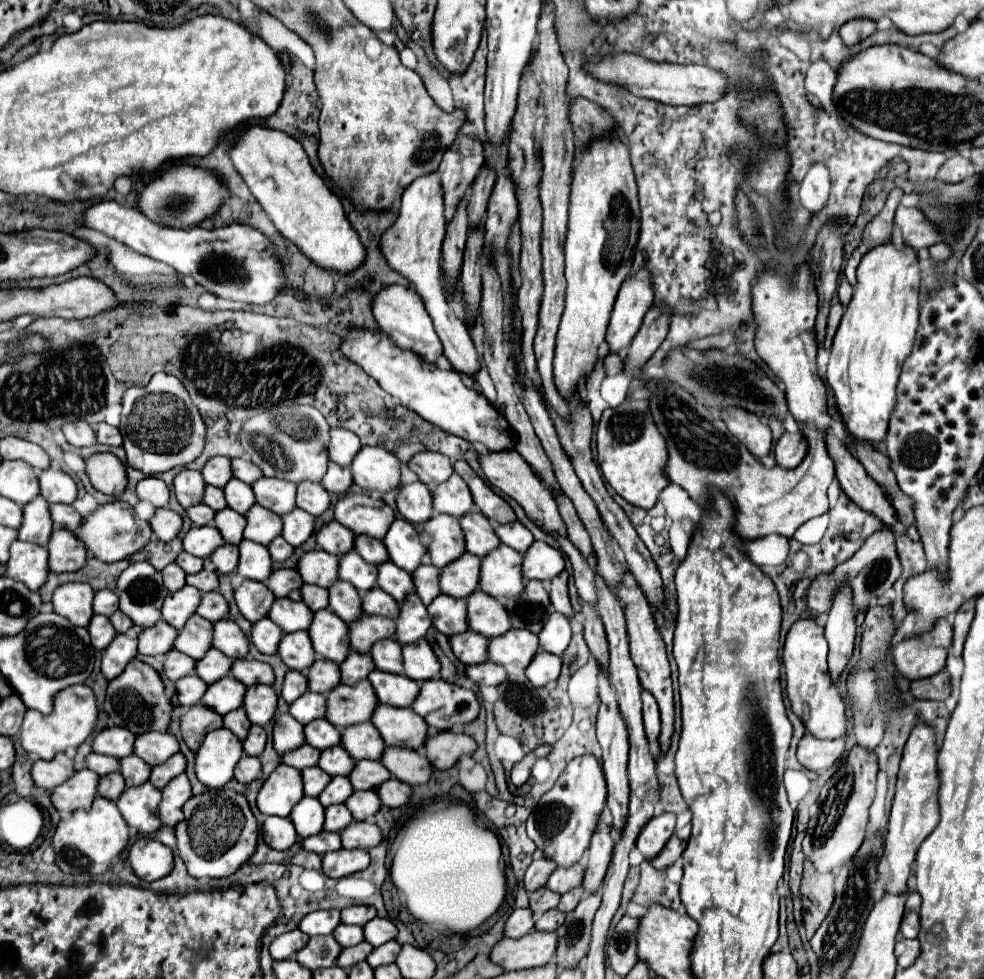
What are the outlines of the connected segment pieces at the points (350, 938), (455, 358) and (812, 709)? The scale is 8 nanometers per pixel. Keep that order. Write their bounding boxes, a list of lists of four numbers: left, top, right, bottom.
[[333,924,365,948],[381,172,481,380],[783,618,847,738]]

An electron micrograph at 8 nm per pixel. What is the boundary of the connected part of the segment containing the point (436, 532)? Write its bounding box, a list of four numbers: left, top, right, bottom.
[423,514,465,568]

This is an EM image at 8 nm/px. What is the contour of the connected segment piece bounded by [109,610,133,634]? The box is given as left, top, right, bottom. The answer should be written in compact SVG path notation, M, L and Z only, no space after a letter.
M117 610L117 612L115 612L115 614L113 614L109 620L111 620L111 624L115 626L115 630L117 630L119 634L127 632L127 630L133 626L133 622L131 622L131 620L129 620L129 618L127 618L127 616L121 612L121 610Z

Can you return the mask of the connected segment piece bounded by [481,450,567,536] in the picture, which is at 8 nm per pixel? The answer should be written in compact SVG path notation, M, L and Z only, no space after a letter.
M515 450L491 452L487 456L481 456L481 466L483 466L483 472L485 472L487 480L495 488L499 488L503 494L507 494L509 498L519 502L519 506L525 510L525 514L527 514L527 518L531 522L535 522L539 528L543 528L547 532L555 532L559 536L567 536L567 528L565 528L565 522L563 522L563 518L561 518L561 514L557 510L553 492L547 486L543 486L543 482L533 472L533 468L525 460L521 460L521 456Z

